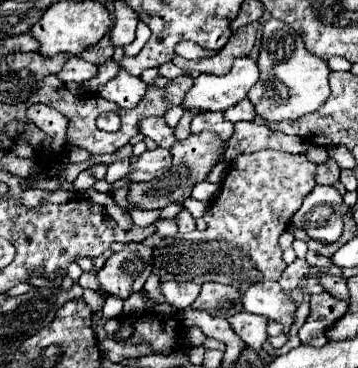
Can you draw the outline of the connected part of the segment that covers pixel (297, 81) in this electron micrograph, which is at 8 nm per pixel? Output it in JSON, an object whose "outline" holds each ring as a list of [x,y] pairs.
{"outline":[[[268,20],[262,34],[262,46],[258,56],[260,80],[250,88],[250,102],[256,108],[256,114],[268,122],[296,120],[304,114],[316,112],[330,96],[328,74],[330,68],[326,60],[310,54],[304,46],[304,40],[296,30],[280,20]]]}

